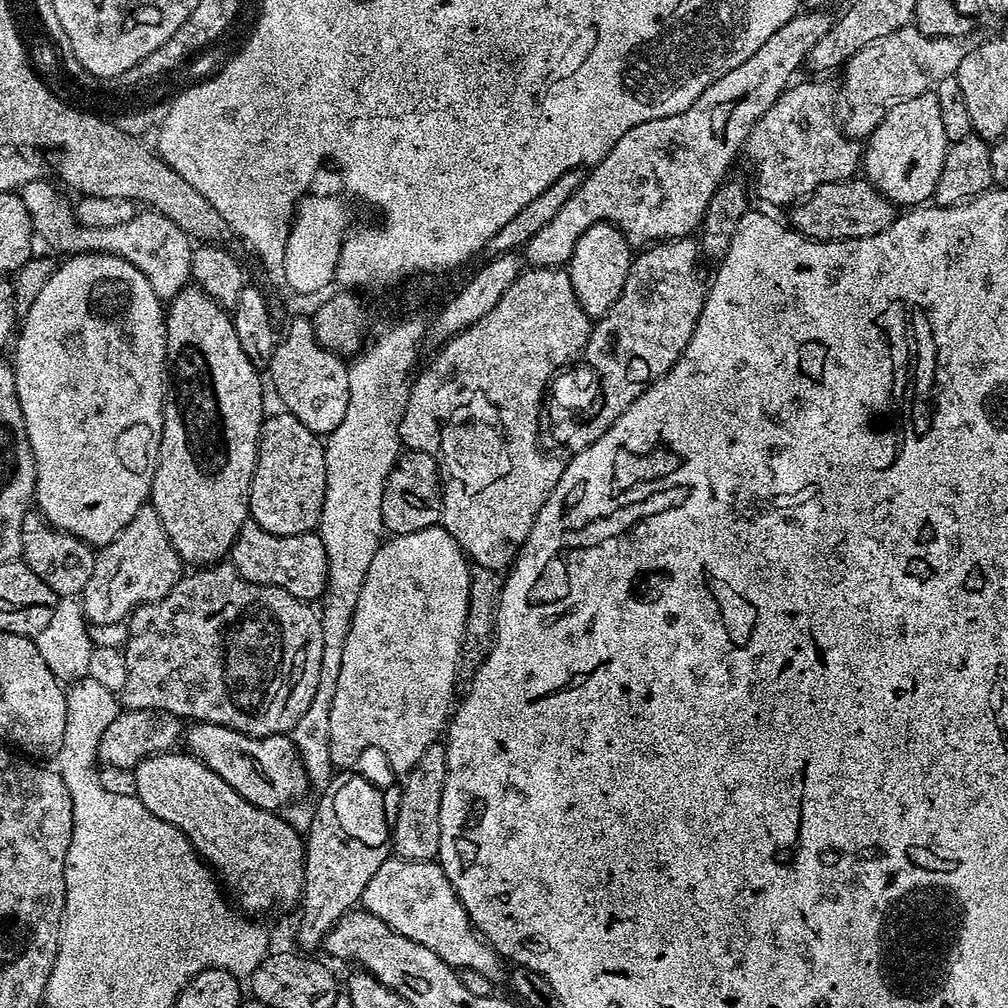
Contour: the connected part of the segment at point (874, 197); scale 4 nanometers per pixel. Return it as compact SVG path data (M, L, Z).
M864 178L824 184L803 200L791 205L791 227L810 240L857 240L878 234L891 226L898 215L897 205L887 200Z

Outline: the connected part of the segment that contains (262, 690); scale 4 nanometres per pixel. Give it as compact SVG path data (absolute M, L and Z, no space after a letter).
M231 562L189 572L189 576L181 575L166 598L141 604L127 619L129 638L122 649L126 658L123 707L168 712L188 722L217 724L247 736L291 733L298 718L310 710L310 702L318 698L320 671L326 663L317 609L286 590L242 578Z

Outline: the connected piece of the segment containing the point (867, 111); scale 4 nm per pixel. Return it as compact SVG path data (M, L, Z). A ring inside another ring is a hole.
M907 26L894 30L893 33L888 34L885 37L878 38L874 42L870 42L870 46L862 46L862 50L858 50L858 54L854 54L850 57L847 64L842 69L842 75L844 75L844 85L840 88L840 96L844 99L844 118L842 114L842 131L845 136L849 138L867 138L872 135L872 131L878 127L884 121L884 116L890 110L894 110L894 106L902 106L902 102L910 102L910 98L918 98L922 93L935 89L936 84L940 79L944 79L947 76L955 76L958 66L962 62L966 48L957 37L955 36L927 36L922 34L920 29L915 26Z

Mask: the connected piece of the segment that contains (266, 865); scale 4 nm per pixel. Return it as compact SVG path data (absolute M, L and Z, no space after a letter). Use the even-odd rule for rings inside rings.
M184 750L160 752L157 756L139 760L133 776L137 782L136 799L142 802L142 806L146 806L146 810L150 810L150 814L182 830L184 837L192 843L192 849L205 864L215 869L227 895L237 905L240 903L239 907L245 913L272 912L275 908L292 908L301 903L304 895L304 840L301 833L290 827L281 815L246 802L246 798L222 782L214 770Z

